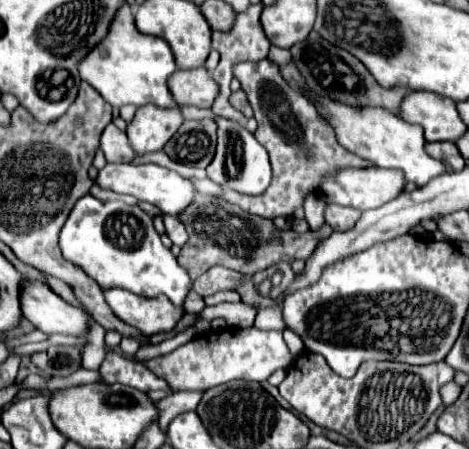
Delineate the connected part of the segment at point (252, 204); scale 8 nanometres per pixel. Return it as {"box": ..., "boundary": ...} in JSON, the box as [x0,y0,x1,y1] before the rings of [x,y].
{"box":[225,59,371,219],"boundary":[[[261,59],[261,61],[241,61],[241,63],[235,63],[233,65],[233,77],[241,81],[241,89],[247,93],[247,99],[249,99],[253,111],[255,111],[255,119],[259,123],[255,137],[269,151],[271,165],[273,165],[273,181],[269,185],[269,189],[263,195],[257,195],[257,197],[235,193],[235,191],[227,191],[225,193],[227,201],[239,205],[247,213],[255,213],[255,215],[267,217],[267,219],[275,219],[277,215],[293,217],[293,211],[303,205],[305,193],[311,191],[311,189],[317,189],[319,177],[323,177],[327,173],[333,173],[335,169],[341,169],[341,167],[367,167],[367,165],[371,165],[371,163],[363,161],[361,157],[345,151],[339,145],[339,141],[337,141],[335,131],[331,129],[331,125],[317,113],[315,105],[303,93],[299,93],[297,89],[293,89],[283,79],[283,75],[279,71],[279,65],[275,61]]]}

